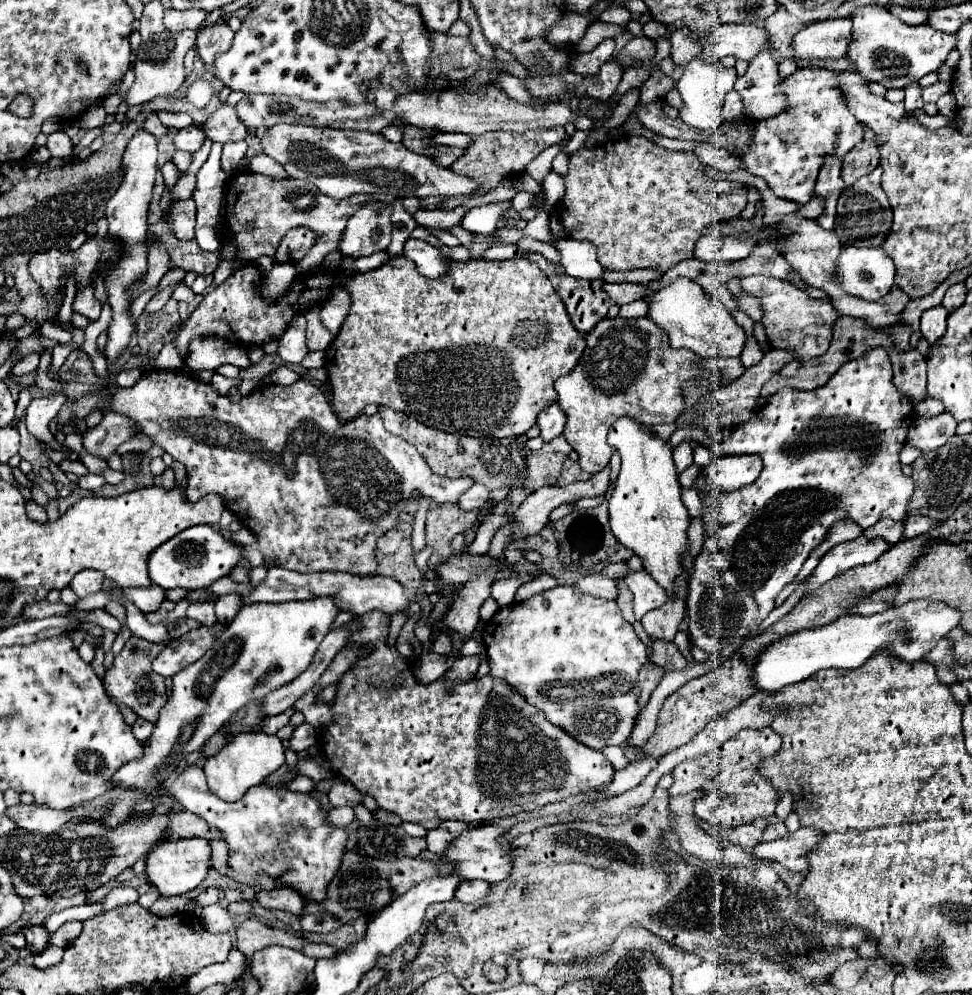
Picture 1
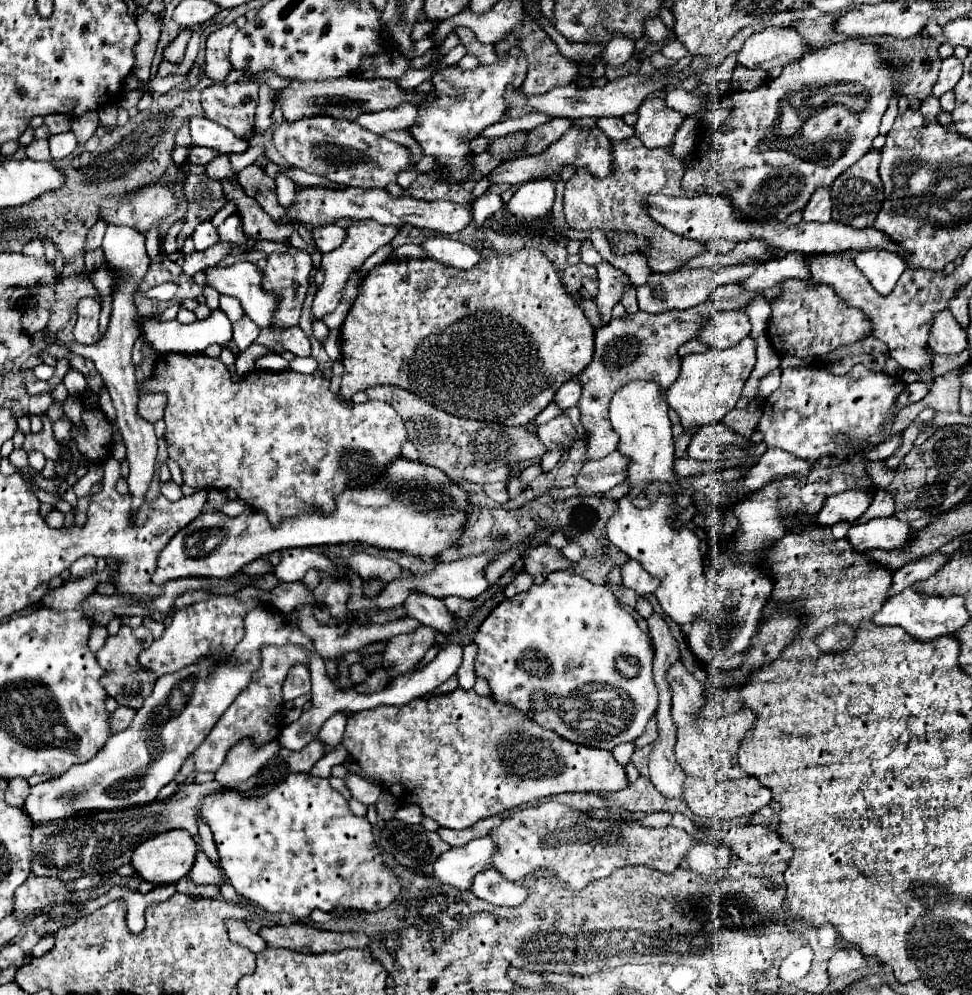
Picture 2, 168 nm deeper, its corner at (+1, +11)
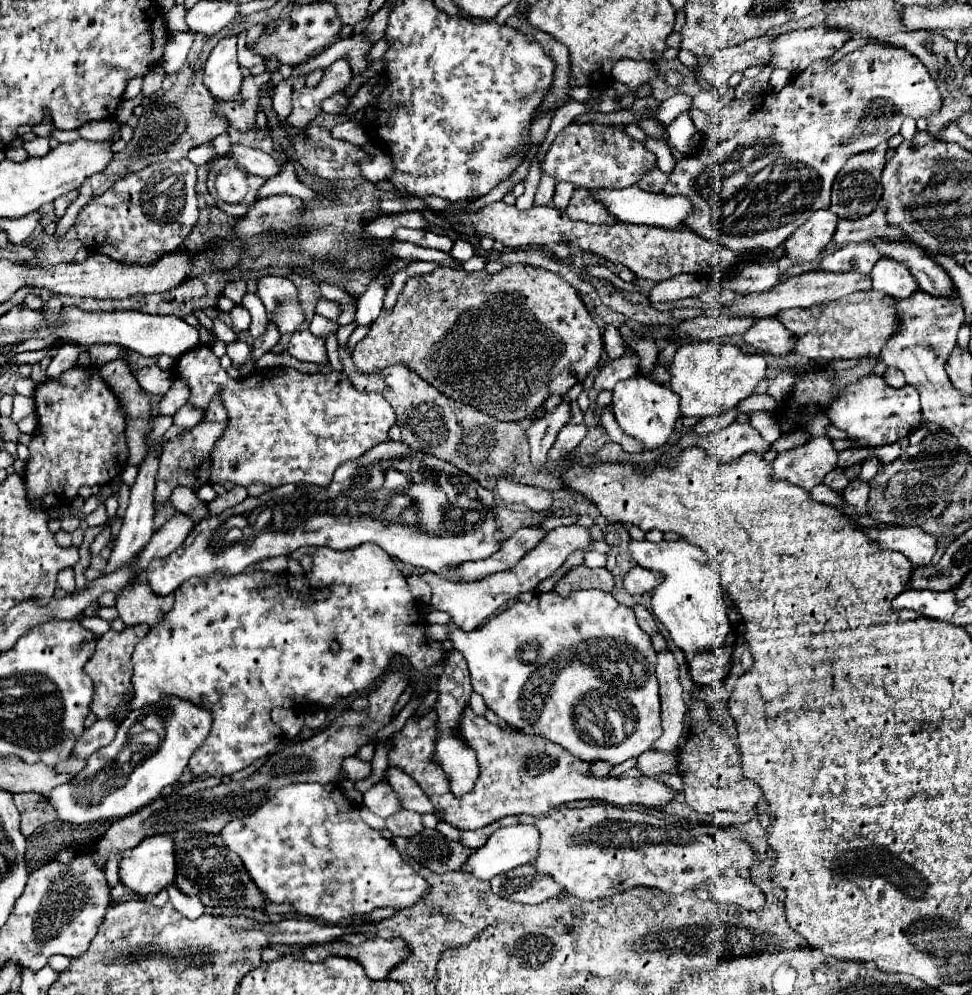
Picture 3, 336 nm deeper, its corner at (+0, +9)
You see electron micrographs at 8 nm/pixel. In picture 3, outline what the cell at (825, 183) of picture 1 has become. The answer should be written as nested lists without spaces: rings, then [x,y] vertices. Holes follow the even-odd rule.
[[[833,211],[813,213],[807,225],[801,225],[785,243],[785,255],[793,263],[805,263],[819,259],[825,245],[831,241],[837,225],[837,215]]]

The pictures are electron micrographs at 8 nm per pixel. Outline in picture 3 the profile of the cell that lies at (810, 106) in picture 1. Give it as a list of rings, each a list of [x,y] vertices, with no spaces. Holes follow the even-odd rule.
[[[867,43],[833,65],[825,59],[809,65],[779,93],[763,93],[745,103],[733,101],[727,105],[717,113],[719,125],[709,129],[719,137],[715,149],[703,155],[707,159],[699,155],[699,159],[679,161],[663,193],[691,199],[693,213],[683,225],[705,239],[717,241],[733,251],[777,249],[807,223],[813,211],[829,209],[831,185],[847,157],[859,151],[871,151],[879,143],[889,141],[899,133],[905,117],[927,119],[937,115],[941,105],[943,97],[933,77],[915,55],[895,45]]]

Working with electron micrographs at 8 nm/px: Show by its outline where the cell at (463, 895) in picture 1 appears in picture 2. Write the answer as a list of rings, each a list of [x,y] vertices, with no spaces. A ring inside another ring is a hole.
[[[486,869],[486,871],[480,871],[474,879],[472,879],[472,885],[470,885],[470,891],[488,901],[488,903],[494,903],[494,905],[520,905],[524,899],[526,899],[526,889],[512,883],[512,881],[506,881],[502,879],[502,875],[498,875],[498,871],[494,869]]]

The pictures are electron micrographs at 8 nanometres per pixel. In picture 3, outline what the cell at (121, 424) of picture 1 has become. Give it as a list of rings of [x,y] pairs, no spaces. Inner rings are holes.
[[[175,381],[159,403],[161,415],[173,415],[179,407],[187,403],[187,399],[189,399],[189,385],[185,381]]]

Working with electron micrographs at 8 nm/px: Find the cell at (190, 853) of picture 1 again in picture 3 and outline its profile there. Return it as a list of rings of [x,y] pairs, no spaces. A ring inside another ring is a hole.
[[[153,835],[143,839],[129,857],[119,861],[119,881],[131,891],[147,897],[173,885],[175,855],[169,835]]]

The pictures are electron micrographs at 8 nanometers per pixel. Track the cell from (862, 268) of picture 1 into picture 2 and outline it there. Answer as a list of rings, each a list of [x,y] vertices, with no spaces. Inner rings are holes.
[[[884,249],[858,251],[854,257],[854,263],[880,295],[888,295],[894,289],[894,283],[900,279],[900,275],[906,269],[898,253],[884,251]]]

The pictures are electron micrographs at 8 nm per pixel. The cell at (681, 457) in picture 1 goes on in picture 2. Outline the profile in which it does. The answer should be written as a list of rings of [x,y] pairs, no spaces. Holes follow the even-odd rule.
[[[754,337],[742,339],[730,349],[708,349],[704,353],[682,357],[682,369],[678,379],[666,391],[668,405],[678,413],[684,431],[694,431],[702,425],[720,421],[742,395],[744,383],[756,365],[756,341]]]

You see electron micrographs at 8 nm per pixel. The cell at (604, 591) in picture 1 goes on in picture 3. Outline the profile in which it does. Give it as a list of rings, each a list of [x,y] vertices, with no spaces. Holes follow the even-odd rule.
[[[637,605],[637,607],[633,607],[633,611],[635,611],[635,617],[637,617],[639,627],[641,627],[649,637],[655,635],[655,633],[659,633],[659,629],[657,629],[657,625],[655,625],[653,615],[649,613],[649,609],[645,609],[643,605]]]

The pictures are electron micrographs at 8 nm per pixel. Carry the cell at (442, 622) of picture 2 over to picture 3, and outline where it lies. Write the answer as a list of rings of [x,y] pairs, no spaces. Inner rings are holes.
[[[589,589],[589,591],[571,593],[571,597],[559,597],[555,591],[549,591],[549,593],[541,593],[541,595],[533,597],[531,603],[521,603],[521,601],[513,603],[507,611],[495,615],[491,621],[487,621],[483,627],[475,629],[471,633],[463,633],[463,631],[455,629],[455,625],[451,625],[451,623],[449,623],[449,627],[451,627],[449,639],[453,641],[453,647],[465,655],[465,661],[469,665],[473,689],[485,699],[487,707],[495,715],[499,715],[505,723],[513,725],[515,729],[519,729],[527,735],[545,737],[547,741],[561,745],[573,757],[577,757],[589,765],[597,763],[597,761],[609,761],[611,765],[619,765],[631,757],[639,757],[641,753],[649,751],[651,745],[659,739],[661,705],[659,705],[659,683],[655,677],[655,651],[651,647],[651,639],[645,637],[643,629],[639,629],[635,613],[629,607],[623,607],[621,603],[617,603],[611,593]]]

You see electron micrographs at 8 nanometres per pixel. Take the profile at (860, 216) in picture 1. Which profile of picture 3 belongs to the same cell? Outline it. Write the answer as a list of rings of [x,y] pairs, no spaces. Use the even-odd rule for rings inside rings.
[[[885,143],[873,151],[863,151],[863,153],[849,157],[849,161],[841,167],[841,171],[833,183],[831,207],[829,207],[833,213],[837,213],[843,219],[851,219],[851,217],[863,217],[863,213],[871,213],[871,209],[875,209],[875,205],[881,201],[881,195],[883,195],[881,171],[887,163],[887,159],[885,159],[887,149],[889,149],[889,145]]]

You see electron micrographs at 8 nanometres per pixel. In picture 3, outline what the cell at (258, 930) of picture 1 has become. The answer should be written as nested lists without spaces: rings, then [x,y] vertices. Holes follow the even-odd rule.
[[[381,937],[363,939],[361,943],[351,941],[331,941],[325,945],[309,945],[305,947],[305,961],[317,963],[331,955],[337,957],[349,957],[363,965],[369,979],[385,979],[391,969],[395,969],[399,963],[403,963],[409,957],[409,947],[405,941],[385,941]]]

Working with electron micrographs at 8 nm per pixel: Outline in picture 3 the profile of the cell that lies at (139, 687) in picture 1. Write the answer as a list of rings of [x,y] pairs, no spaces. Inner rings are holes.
[[[137,625],[135,629],[125,627],[123,631],[113,631],[109,629],[105,635],[99,637],[97,649],[93,657],[85,665],[85,673],[91,677],[95,685],[95,695],[91,701],[91,713],[97,715],[97,719],[107,719],[117,705],[127,705],[133,697],[133,685],[131,685],[131,675],[133,675],[133,663],[131,663],[131,653],[135,645],[149,633],[147,625]]]

